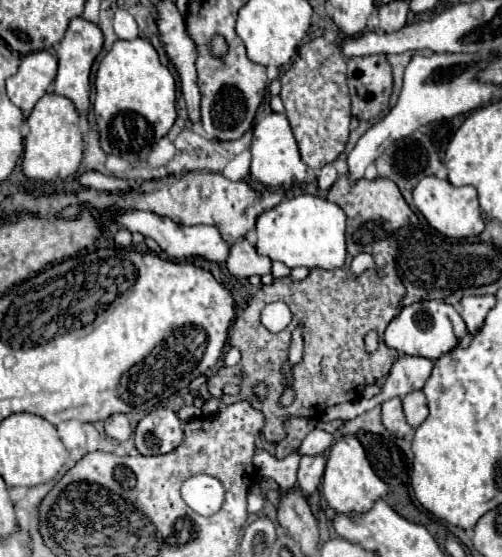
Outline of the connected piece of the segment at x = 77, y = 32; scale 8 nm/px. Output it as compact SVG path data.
M77 16L69 22L65 38L59 42L57 46L57 58L59 58L59 72L57 72L57 80L55 80L55 92L61 96L67 96L69 100L73 100L75 108L79 114L87 114L87 106L89 106L89 76L91 76L91 66L97 58L97 54L103 48L103 32L97 24Z

